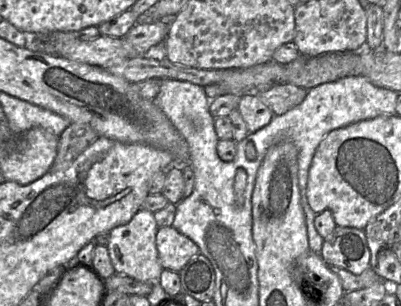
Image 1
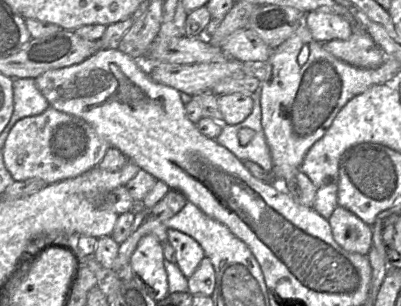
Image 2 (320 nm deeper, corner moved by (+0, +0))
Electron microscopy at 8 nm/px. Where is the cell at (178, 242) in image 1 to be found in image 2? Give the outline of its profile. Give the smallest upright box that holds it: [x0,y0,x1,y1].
[167,229,205,278]

